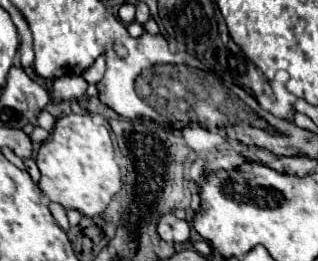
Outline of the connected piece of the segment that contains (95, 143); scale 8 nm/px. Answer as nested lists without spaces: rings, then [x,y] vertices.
[[[68,114],[56,120],[52,136],[40,146],[36,164],[42,172],[40,190],[48,200],[60,202],[66,210],[76,208],[84,216],[98,216],[110,198],[120,190],[120,170],[114,160],[110,134],[104,126],[94,124],[88,114]]]

